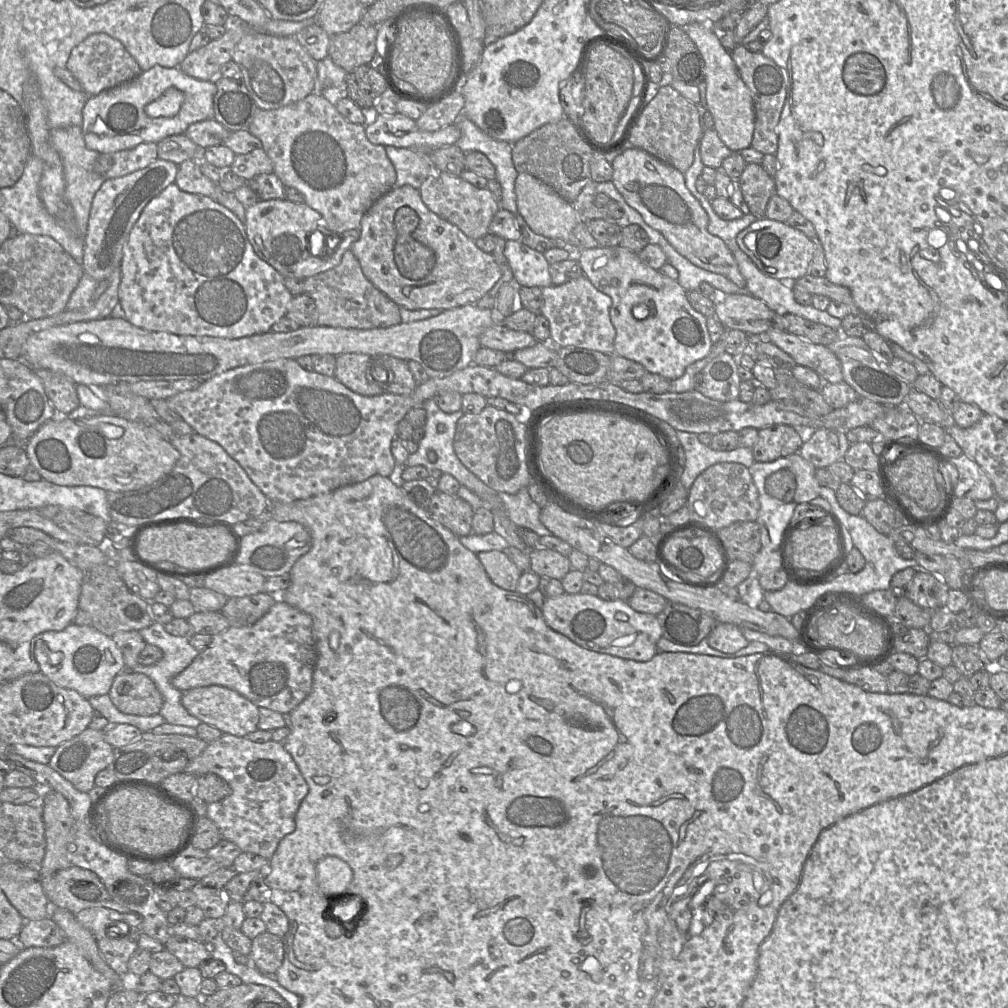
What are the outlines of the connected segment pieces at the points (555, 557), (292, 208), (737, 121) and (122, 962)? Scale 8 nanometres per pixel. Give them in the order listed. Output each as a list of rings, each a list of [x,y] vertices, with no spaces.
[[[543,547],[528,552],[530,570],[539,577],[561,580],[572,569],[568,556]]]
[[[284,199],[259,200],[246,208],[244,221],[246,234],[255,253],[275,268],[283,277],[306,279],[337,266],[347,250],[358,240],[360,230],[348,230],[340,236],[340,244],[333,250],[326,250],[324,256],[312,255],[311,240],[316,231],[324,229],[322,215],[305,202],[294,203]]]
[[[689,23],[681,28],[694,42],[704,61],[706,100],[715,121],[714,129],[733,152],[740,152],[752,146],[755,129],[754,102],[750,90],[741,79],[731,58],[731,52],[723,48],[719,34],[708,24]]]
[[[130,928],[130,932],[122,938],[106,936],[97,940],[106,963],[121,976],[129,977],[128,961],[138,948],[140,934],[139,928]]]

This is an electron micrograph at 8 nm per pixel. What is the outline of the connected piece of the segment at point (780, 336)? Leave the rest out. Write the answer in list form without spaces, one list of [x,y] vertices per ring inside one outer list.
[[[773,327],[764,338],[791,356],[796,364],[814,370],[823,383],[843,381],[841,363],[827,346],[814,344],[797,335]]]

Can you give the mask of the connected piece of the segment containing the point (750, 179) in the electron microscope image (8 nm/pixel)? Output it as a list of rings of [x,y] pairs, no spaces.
[[[748,163],[739,178],[743,197],[750,212],[759,218],[766,218],[770,198],[776,193],[775,179],[762,164]]]

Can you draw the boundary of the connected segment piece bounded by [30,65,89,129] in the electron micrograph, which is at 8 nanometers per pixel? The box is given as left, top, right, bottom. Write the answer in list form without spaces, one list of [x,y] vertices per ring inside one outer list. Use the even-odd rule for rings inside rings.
[[[42,65],[41,77],[30,77],[33,78],[40,90],[42,100],[47,110],[47,120],[50,129],[54,128],[65,128],[69,126],[82,125],[82,110],[88,99],[88,95],[83,91],[75,91],[64,84],[55,75],[56,68],[61,68],[61,65],[51,67],[49,65]]]

